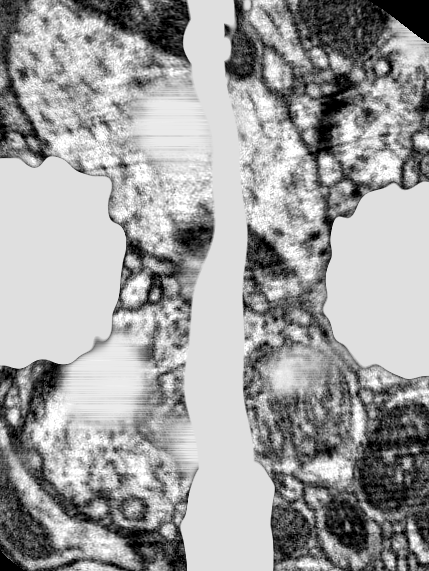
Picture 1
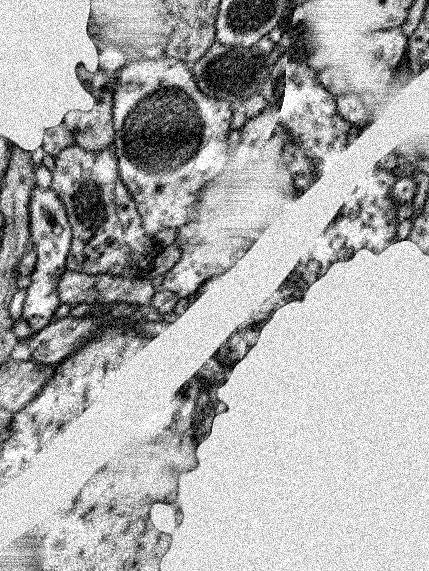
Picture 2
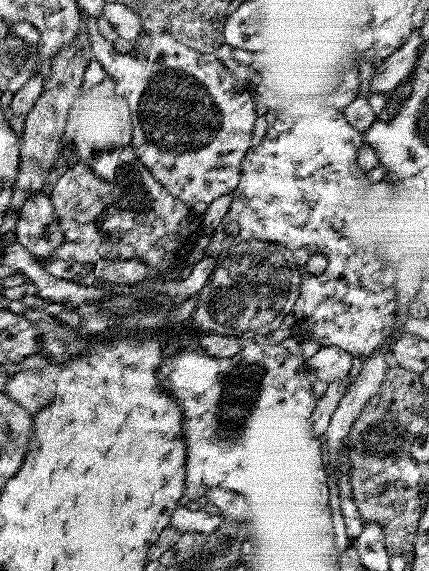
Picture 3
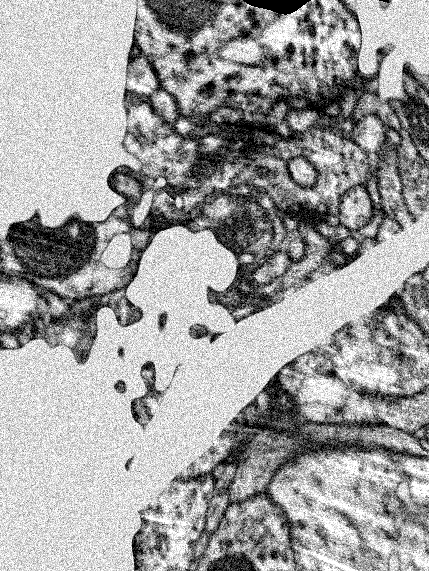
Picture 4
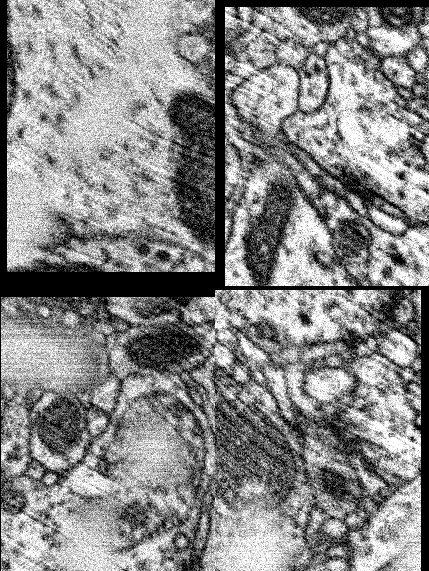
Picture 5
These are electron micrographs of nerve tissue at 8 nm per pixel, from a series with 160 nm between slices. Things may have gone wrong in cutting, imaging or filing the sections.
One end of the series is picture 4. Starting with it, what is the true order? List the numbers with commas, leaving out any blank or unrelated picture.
4, 3, 2, 1, 5

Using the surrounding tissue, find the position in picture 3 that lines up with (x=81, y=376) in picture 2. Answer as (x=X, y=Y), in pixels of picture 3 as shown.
(x=88, y=350)

